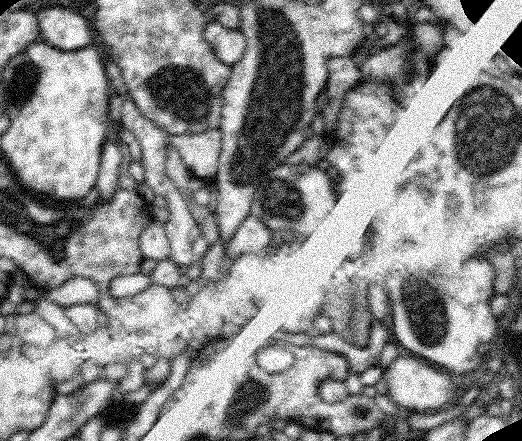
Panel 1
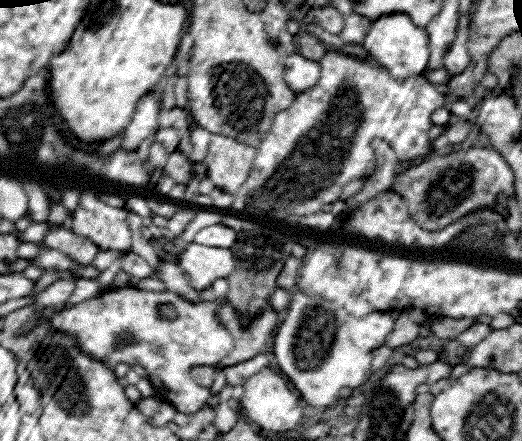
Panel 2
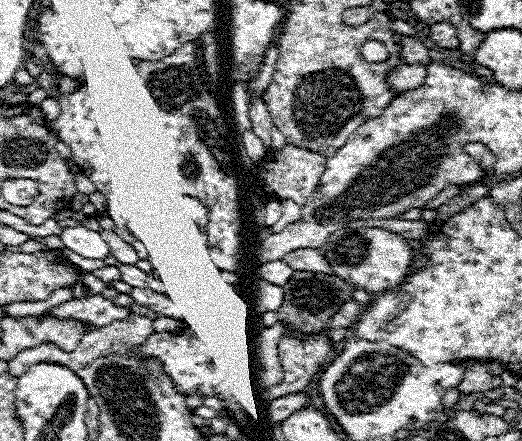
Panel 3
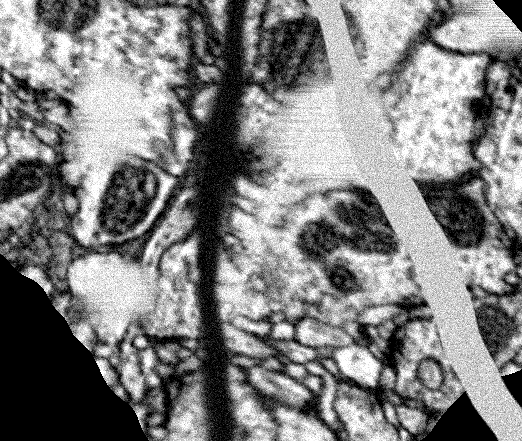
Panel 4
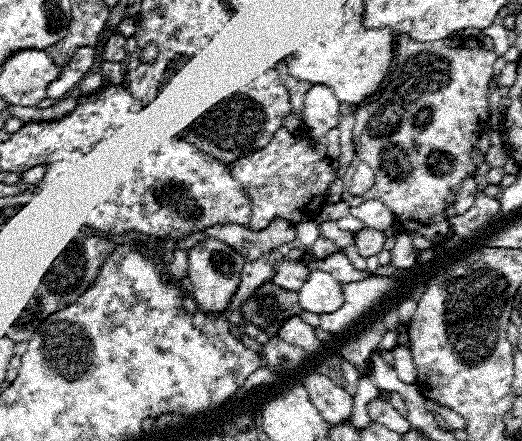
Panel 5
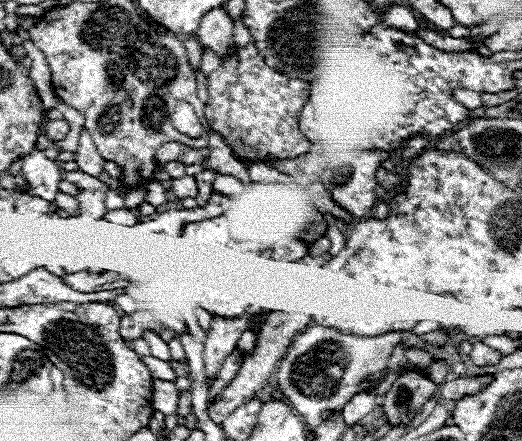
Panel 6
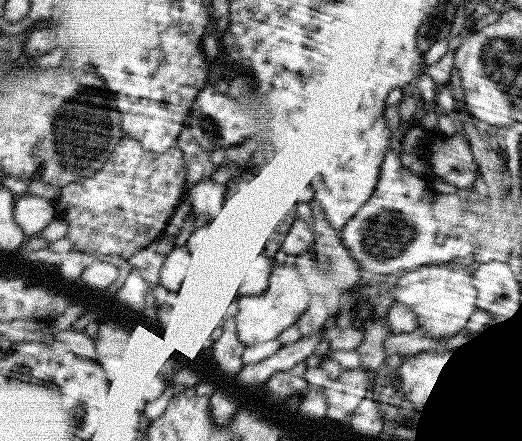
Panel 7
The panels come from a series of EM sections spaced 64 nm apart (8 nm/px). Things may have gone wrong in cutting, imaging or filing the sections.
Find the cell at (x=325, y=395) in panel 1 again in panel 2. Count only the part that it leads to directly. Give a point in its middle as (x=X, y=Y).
(x=203, y=376)

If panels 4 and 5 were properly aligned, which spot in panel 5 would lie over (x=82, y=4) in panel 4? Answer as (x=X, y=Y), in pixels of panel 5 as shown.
(x=75, y=338)

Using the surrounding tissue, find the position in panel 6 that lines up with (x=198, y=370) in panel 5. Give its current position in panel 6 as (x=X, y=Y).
(x=390, y=267)

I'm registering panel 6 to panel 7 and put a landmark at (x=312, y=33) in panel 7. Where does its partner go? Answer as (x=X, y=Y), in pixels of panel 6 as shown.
(x=463, y=232)

